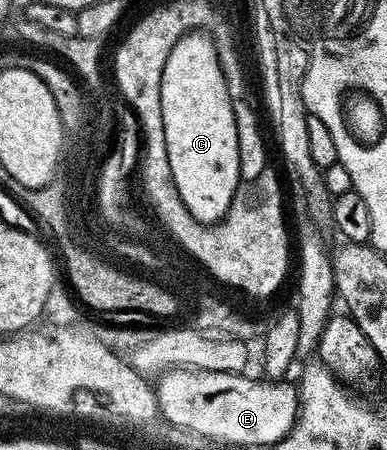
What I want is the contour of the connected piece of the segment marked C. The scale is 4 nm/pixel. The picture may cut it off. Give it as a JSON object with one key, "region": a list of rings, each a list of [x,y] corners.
{"region":[[[193,30],[187,36],[176,41],[170,50],[170,58],[166,58],[166,66],[159,69],[158,72],[158,95],[162,98],[162,110],[158,115],[162,118],[162,126],[166,130],[166,154],[170,154],[170,174],[172,175],[172,184],[178,190],[178,194],[184,203],[184,209],[188,214],[202,225],[213,225],[219,223],[225,214],[230,210],[232,199],[237,188],[240,187],[242,181],[240,178],[240,155],[238,154],[238,130],[236,129],[236,119],[234,118],[234,110],[230,102],[230,94],[226,86],[226,78],[224,71],[220,65],[220,59],[216,53],[216,43],[212,37],[203,30]]]}

